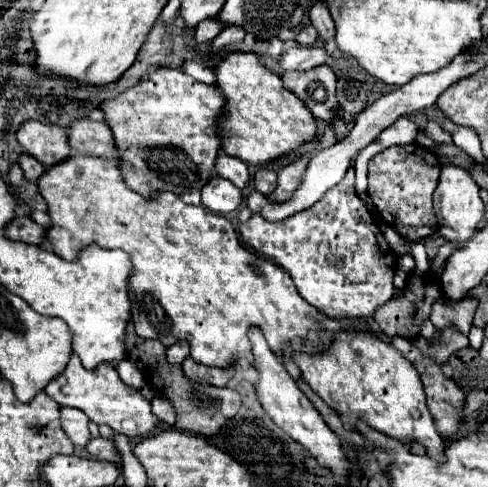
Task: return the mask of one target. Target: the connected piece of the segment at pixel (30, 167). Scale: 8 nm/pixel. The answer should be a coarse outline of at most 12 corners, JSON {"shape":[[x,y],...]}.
{"shape":[[21,154],[17,164],[23,168],[23,174],[29,182],[45,172],[29,154]]}

